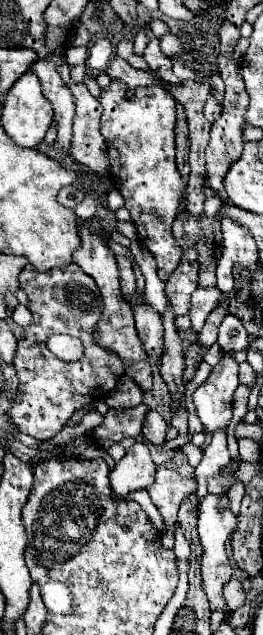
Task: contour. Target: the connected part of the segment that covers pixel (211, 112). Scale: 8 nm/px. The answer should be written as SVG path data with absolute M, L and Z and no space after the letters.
M211 96L207 102L205 102L205 108L203 108L203 114L205 114L205 118L213 124L217 118L219 118L219 114L221 114L221 106L217 104L217 100Z

